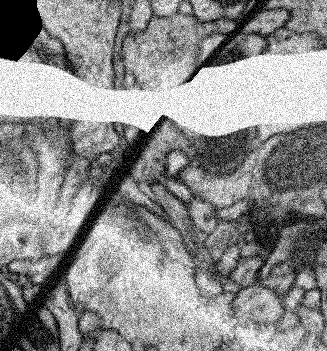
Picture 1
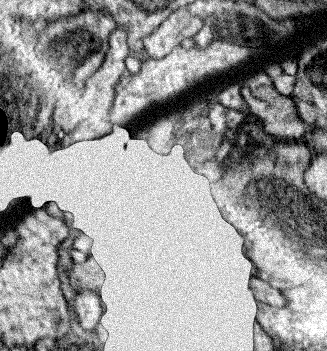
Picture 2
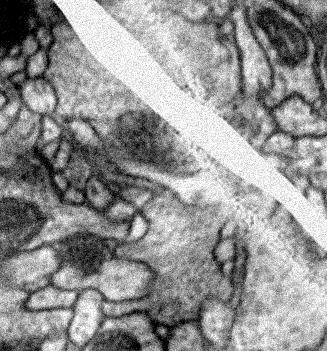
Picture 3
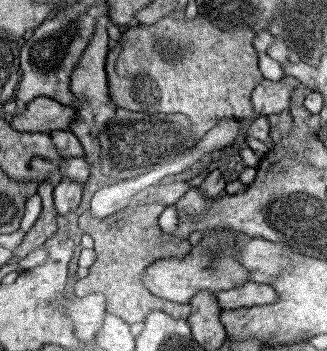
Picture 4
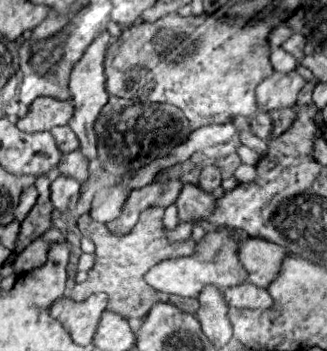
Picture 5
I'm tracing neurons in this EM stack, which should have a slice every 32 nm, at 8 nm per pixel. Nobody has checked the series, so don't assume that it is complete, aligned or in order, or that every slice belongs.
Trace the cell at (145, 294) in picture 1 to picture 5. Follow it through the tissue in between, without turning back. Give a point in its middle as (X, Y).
(192, 62)

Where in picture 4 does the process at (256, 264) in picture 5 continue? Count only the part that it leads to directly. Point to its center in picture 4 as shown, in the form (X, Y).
(268, 262)

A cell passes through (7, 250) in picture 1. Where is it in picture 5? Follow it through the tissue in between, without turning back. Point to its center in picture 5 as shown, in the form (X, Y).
(23, 154)

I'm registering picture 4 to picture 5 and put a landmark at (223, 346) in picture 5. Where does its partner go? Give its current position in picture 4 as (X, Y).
(214, 349)

